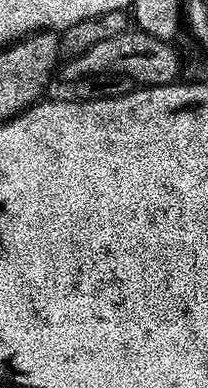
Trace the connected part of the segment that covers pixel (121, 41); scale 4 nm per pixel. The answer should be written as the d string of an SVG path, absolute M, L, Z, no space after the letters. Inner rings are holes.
M128 29L124 33L116 33L116 37L108 37L97 45L91 45L89 49L84 49L84 53L63 58L56 75L67 85L93 75L127 75L132 77L136 85L163 87L165 83L175 82L183 67L183 60L178 59L178 51L174 46L173 42L165 39L157 39L137 29Z

